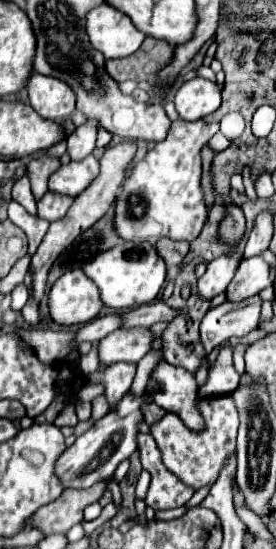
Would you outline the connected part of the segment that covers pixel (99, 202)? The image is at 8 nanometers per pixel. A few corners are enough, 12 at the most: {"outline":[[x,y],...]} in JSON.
{"outline":[[136,141],[108,147],[98,179],[50,223],[32,257],[34,297],[82,231],[112,207],[136,155]]}

